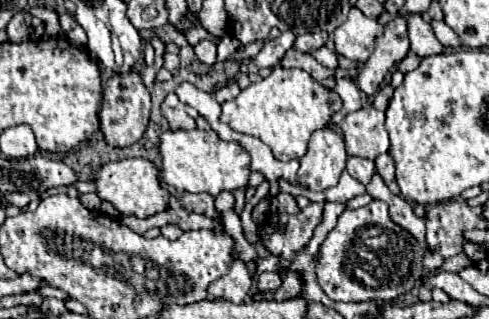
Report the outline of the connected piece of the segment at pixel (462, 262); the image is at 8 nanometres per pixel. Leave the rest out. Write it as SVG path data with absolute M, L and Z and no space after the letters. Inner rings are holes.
M461 254L461 256L451 256L449 260L445 260L445 264L441 266L441 270L437 270L437 272L461 272L463 268L467 268L471 262L469 262L469 258L465 256L465 254Z

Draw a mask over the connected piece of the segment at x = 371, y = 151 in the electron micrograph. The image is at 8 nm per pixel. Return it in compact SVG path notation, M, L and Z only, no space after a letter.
M373 104L363 106L353 114L347 114L341 122L341 130L349 156L375 160L389 148L385 112L377 110Z

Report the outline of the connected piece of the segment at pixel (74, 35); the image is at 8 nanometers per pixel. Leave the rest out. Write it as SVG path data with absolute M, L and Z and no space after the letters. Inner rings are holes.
M77 25L73 30L67 33L67 38L71 43L79 47L87 46L87 35L81 26Z

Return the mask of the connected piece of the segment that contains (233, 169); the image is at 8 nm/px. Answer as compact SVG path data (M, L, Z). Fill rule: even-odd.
M167 130L159 136L159 154L163 160L161 168L161 180L169 186L173 186L177 192L209 192L211 196L217 196L221 190L233 192L239 186L247 186L249 180L249 154L237 144L237 142L225 142L221 140L213 130Z

